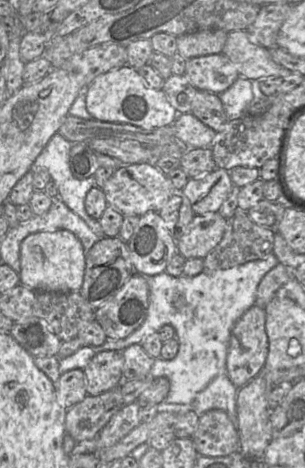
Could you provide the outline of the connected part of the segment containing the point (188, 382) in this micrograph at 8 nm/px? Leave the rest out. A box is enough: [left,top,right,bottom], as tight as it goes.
[59,254,278,405]

